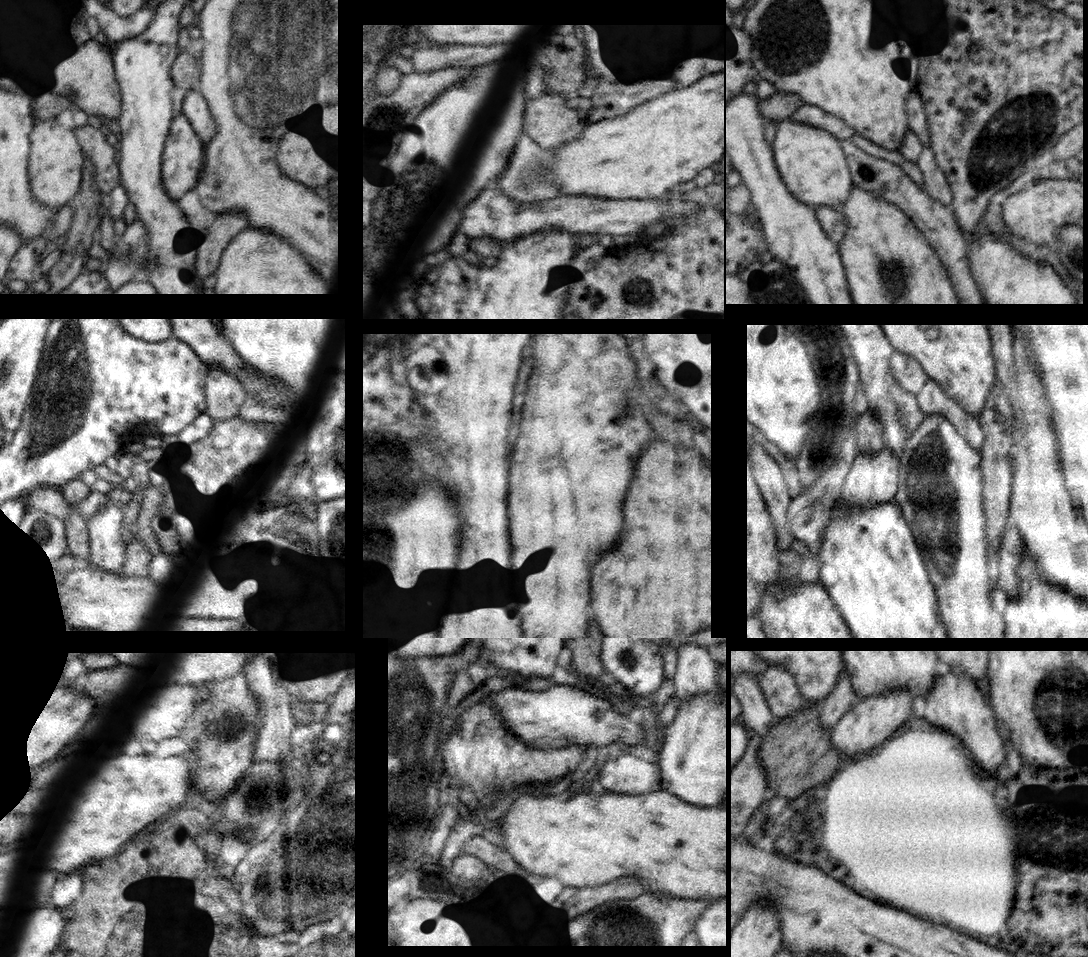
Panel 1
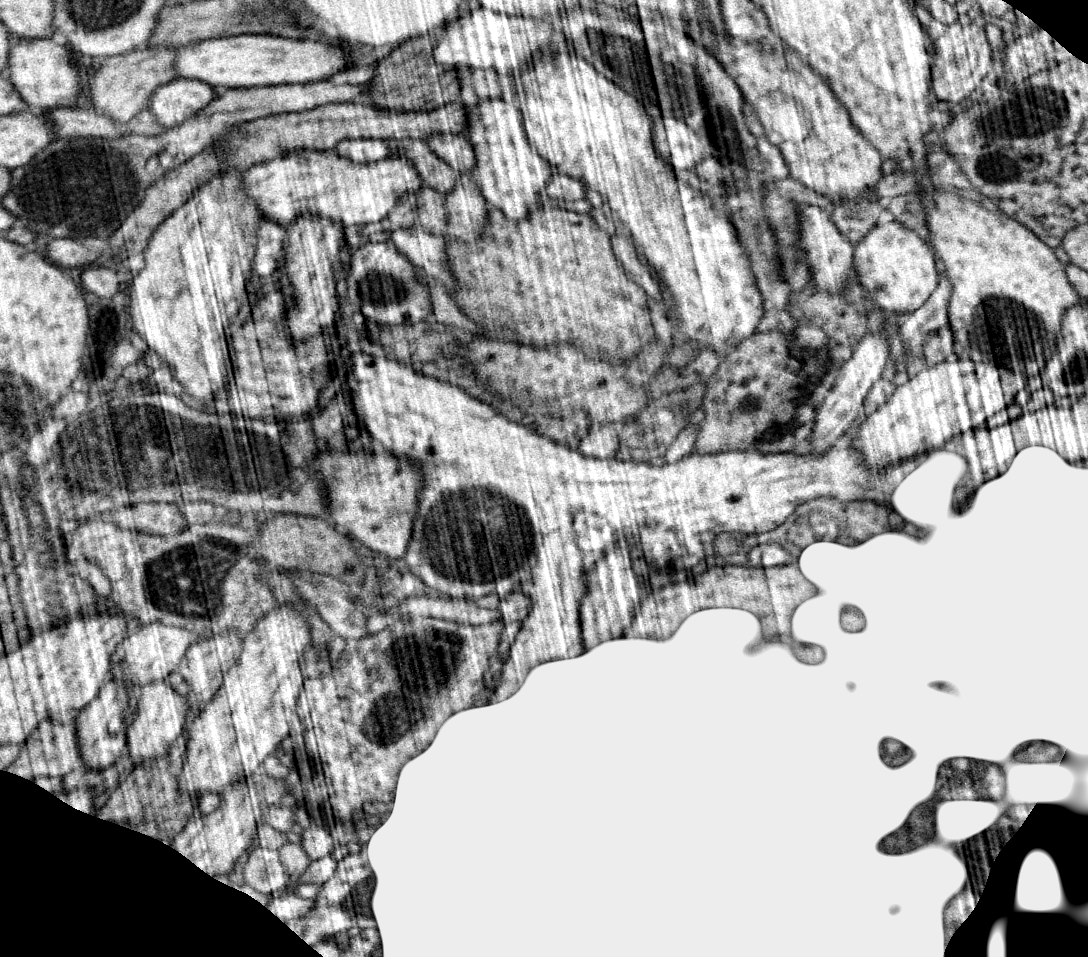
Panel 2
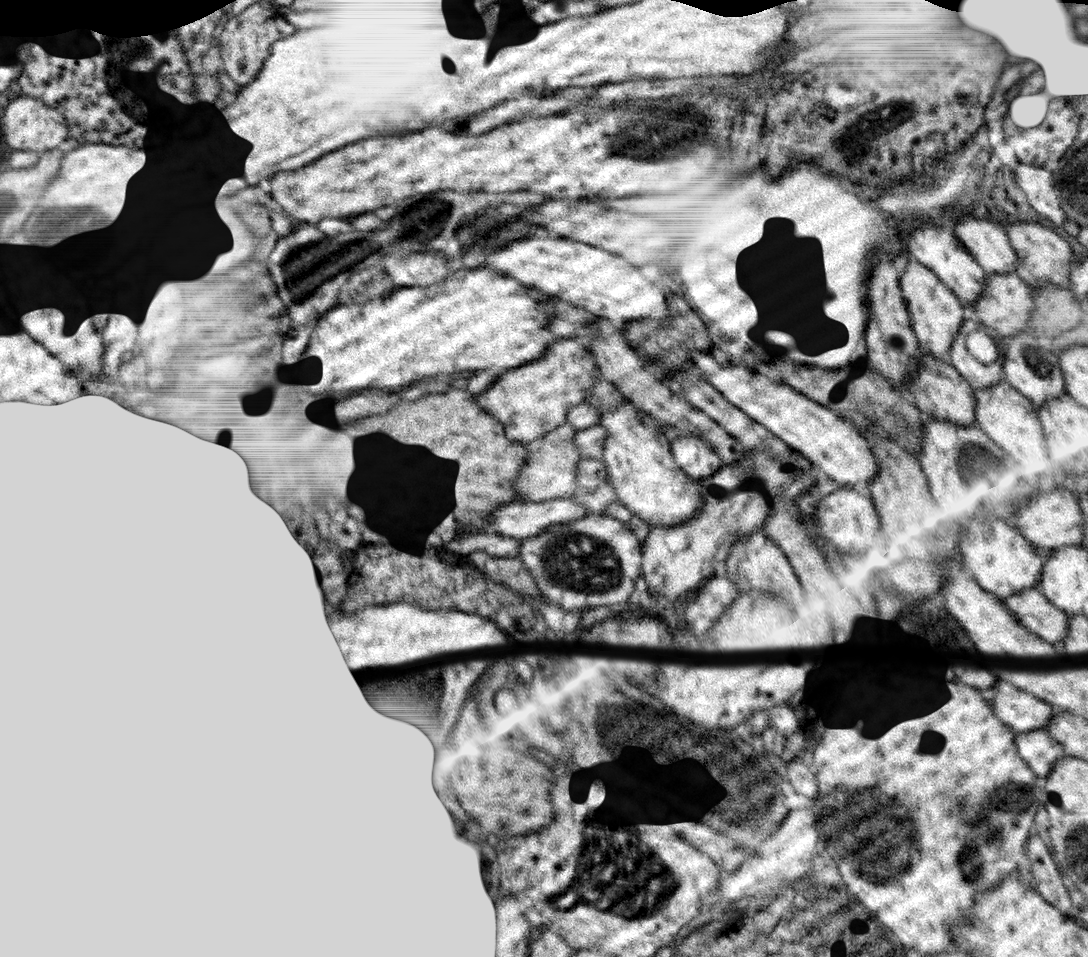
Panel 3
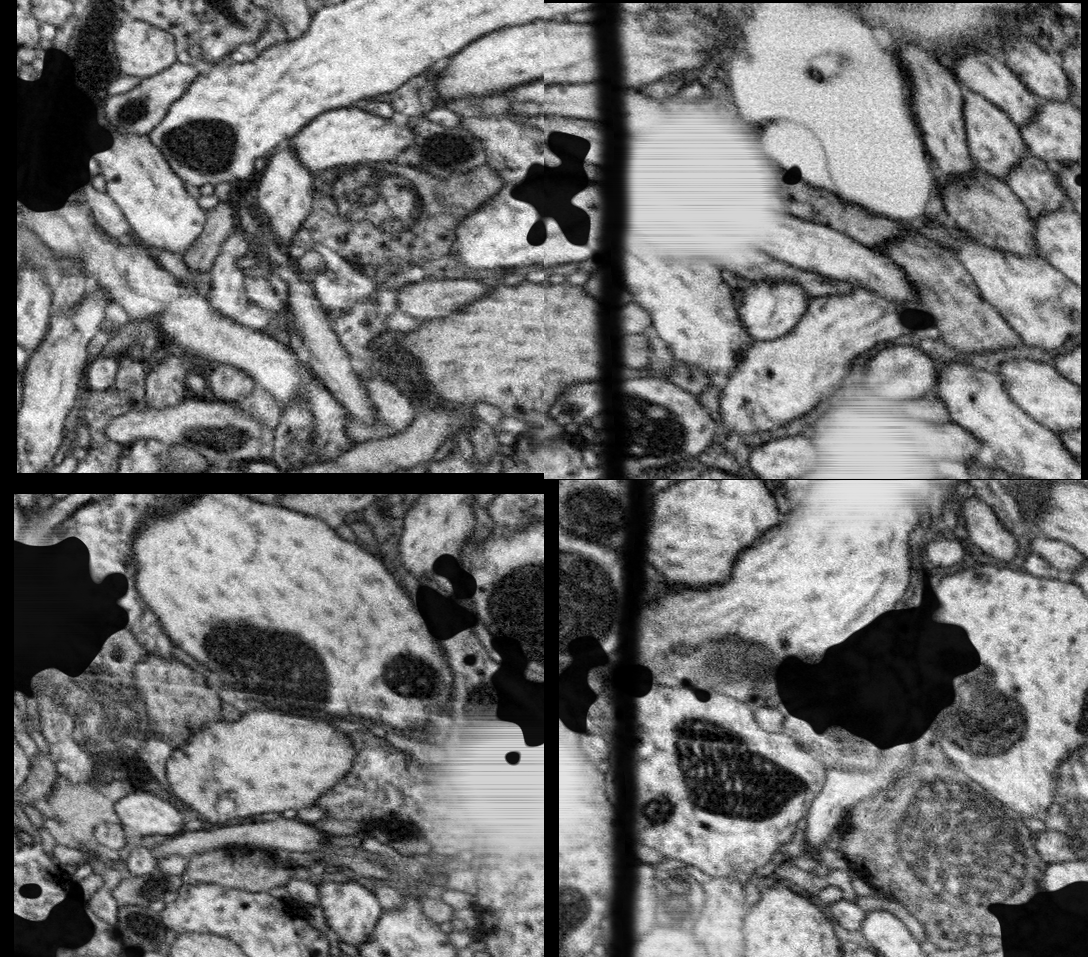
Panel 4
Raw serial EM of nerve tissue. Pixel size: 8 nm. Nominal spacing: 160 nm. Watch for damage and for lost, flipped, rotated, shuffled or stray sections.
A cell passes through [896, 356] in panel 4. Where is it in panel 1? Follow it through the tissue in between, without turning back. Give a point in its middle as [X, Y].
[720, 928]

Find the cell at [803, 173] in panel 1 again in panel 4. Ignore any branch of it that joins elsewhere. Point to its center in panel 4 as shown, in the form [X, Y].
[345, 138]

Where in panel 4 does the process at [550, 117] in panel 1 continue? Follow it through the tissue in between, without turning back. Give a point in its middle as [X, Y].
[228, 383]

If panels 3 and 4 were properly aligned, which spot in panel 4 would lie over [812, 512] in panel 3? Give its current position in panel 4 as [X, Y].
[896, 366]

